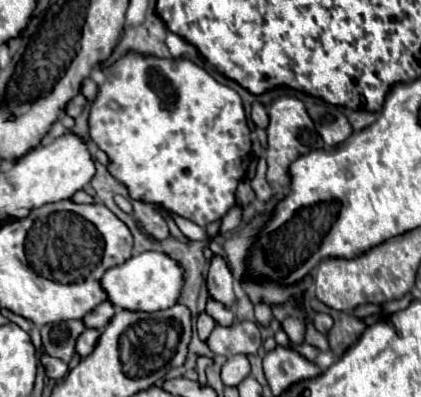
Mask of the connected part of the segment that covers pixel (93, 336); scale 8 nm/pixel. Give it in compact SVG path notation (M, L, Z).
M88 327L88 329L78 337L76 351L78 351L82 357L90 355L90 351L94 351L94 347L96 347L96 343L98 343L98 337L100 337L100 331Z

